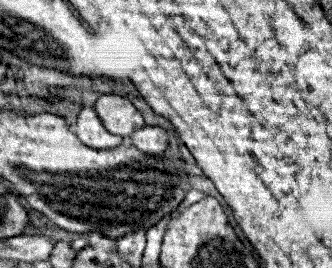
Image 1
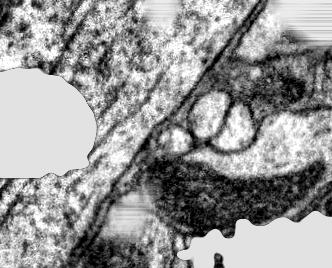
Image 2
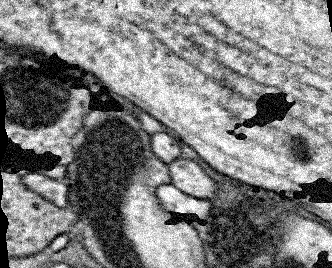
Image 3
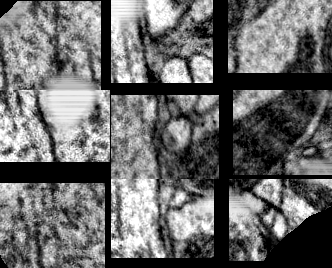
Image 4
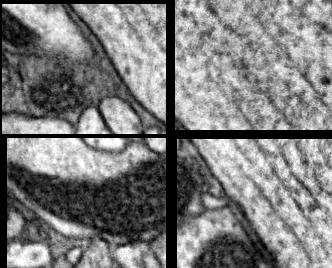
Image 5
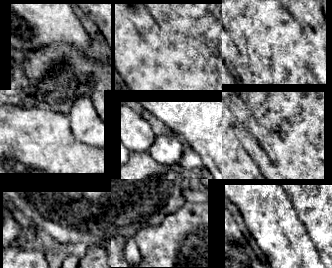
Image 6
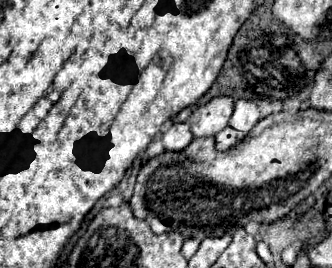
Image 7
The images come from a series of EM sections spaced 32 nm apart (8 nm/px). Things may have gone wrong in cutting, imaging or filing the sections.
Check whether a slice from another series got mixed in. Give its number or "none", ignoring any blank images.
none

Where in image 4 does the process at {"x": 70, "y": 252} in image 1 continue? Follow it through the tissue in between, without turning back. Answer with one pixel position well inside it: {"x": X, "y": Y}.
{"x": 331, "y": 151}

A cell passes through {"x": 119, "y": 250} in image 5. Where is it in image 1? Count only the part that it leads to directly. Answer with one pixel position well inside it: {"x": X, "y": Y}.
{"x": 131, "y": 245}

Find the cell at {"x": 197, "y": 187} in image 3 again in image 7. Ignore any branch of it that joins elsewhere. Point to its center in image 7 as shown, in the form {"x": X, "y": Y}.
{"x": 210, "y": 120}

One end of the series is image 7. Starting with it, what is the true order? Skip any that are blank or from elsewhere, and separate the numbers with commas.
7, 3, 6, 5, 2, 4, 1

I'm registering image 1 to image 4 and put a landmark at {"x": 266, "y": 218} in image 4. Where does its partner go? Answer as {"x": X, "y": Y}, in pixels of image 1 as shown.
{"x": 155, "y": 267}

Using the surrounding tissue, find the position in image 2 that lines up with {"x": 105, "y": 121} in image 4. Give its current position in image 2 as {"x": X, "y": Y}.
{"x": 119, "y": 99}

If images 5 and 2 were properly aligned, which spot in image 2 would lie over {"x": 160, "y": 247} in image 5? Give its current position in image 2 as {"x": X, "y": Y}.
{"x": 174, "y": 242}

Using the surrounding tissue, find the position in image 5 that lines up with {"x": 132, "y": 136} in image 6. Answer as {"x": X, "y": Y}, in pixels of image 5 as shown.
{"x": 123, "y": 126}

